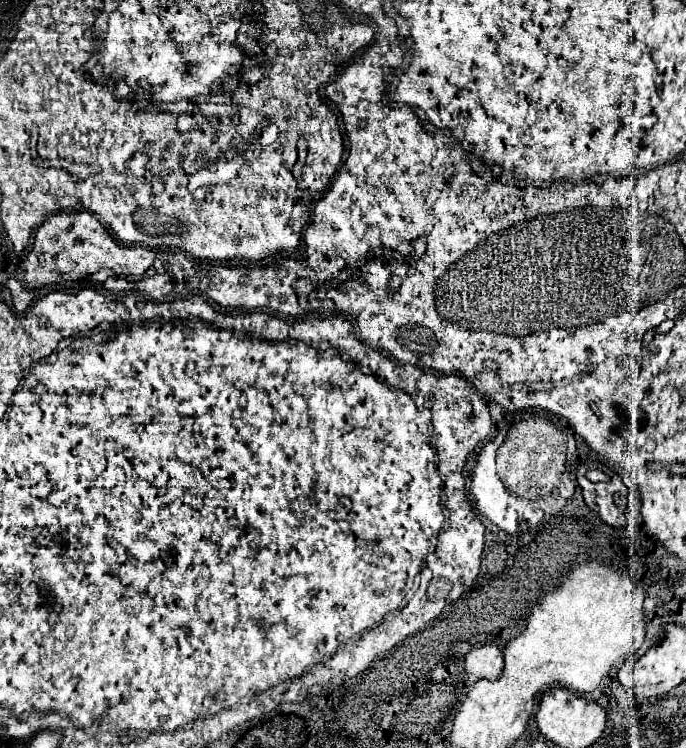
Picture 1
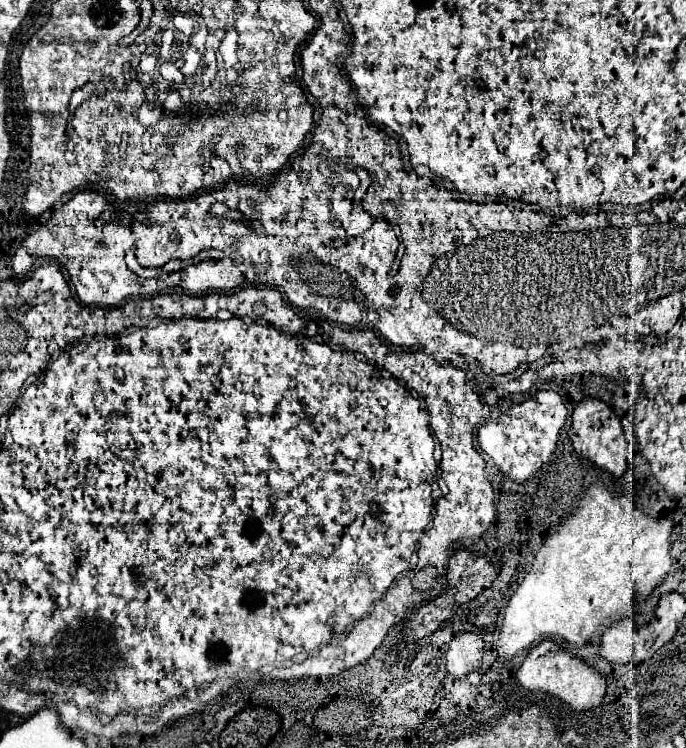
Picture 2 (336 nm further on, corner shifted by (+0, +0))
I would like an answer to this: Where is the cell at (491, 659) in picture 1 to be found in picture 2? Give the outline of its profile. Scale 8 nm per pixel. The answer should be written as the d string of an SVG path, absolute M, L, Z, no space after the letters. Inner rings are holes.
M471 634L467 638L455 636L447 644L447 670L455 678L467 676L469 672L475 672L481 666L481 656L483 656L483 640L477 634Z

